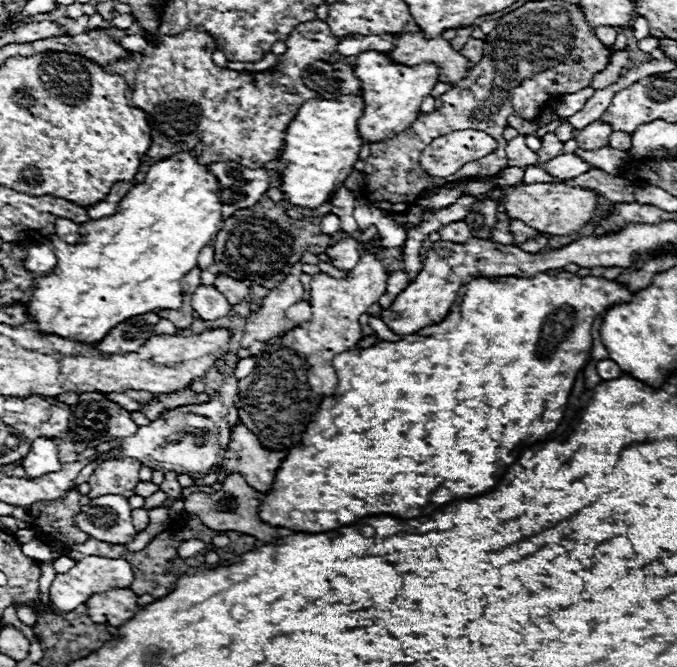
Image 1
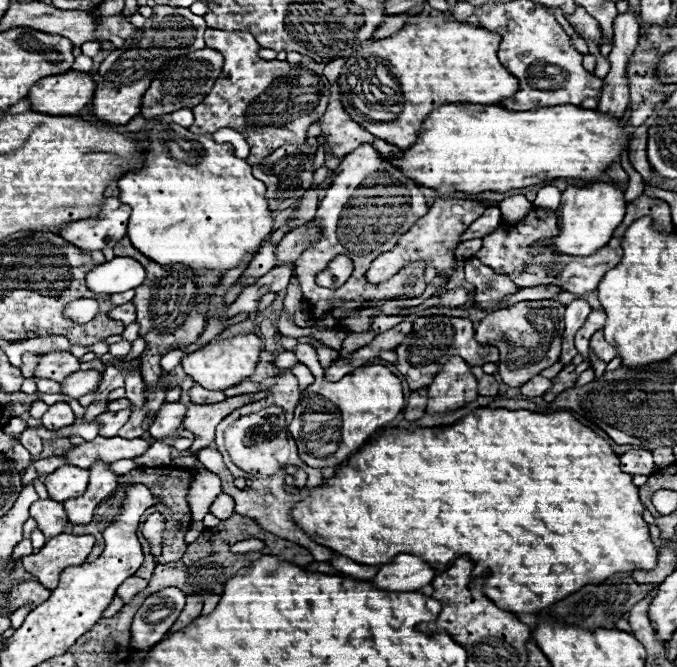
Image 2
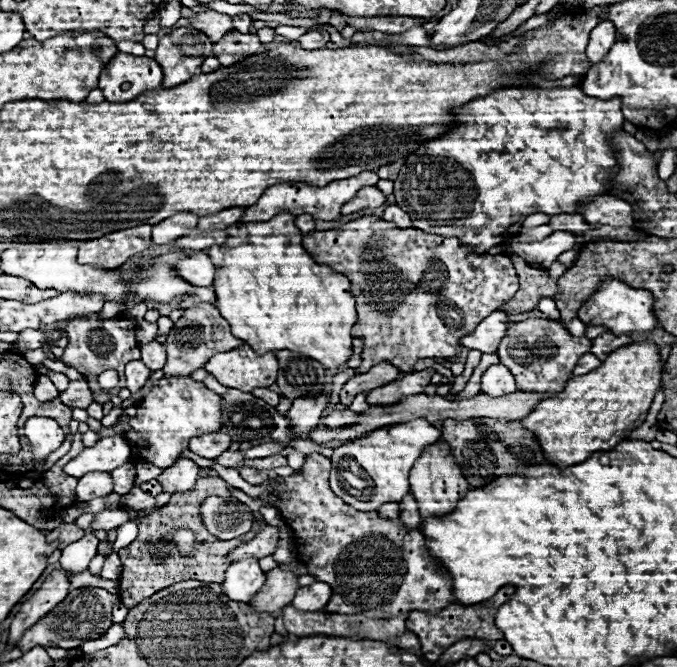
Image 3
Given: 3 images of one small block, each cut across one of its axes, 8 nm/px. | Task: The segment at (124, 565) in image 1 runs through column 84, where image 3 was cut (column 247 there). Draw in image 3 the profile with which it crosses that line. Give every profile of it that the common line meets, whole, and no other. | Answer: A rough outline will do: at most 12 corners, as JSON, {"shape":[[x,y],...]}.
{"shape":[[256,558],[228,566],[222,592],[236,602],[264,586],[265,572]]}

